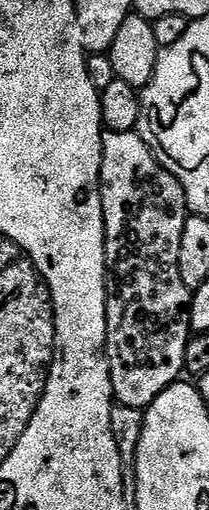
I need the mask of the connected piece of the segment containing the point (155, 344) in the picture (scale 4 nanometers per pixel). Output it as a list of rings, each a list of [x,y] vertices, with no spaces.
[[[105,132],[102,139],[102,167],[100,168],[100,198],[102,199],[102,215],[104,216],[104,264],[106,266],[106,284],[108,286],[108,306],[106,307],[106,327],[108,328],[108,366],[110,367],[110,379],[112,380],[112,396],[119,404],[126,407],[138,407],[147,409],[166,387],[176,384],[181,380],[185,372],[184,356],[190,340],[190,322],[188,310],[192,307],[193,290],[182,283],[182,275],[178,271],[178,247],[182,243],[182,227],[190,216],[190,210],[182,187],[178,179],[170,171],[166,171],[158,163],[158,159],[152,154],[152,148],[143,141],[139,132],[114,133]]]

